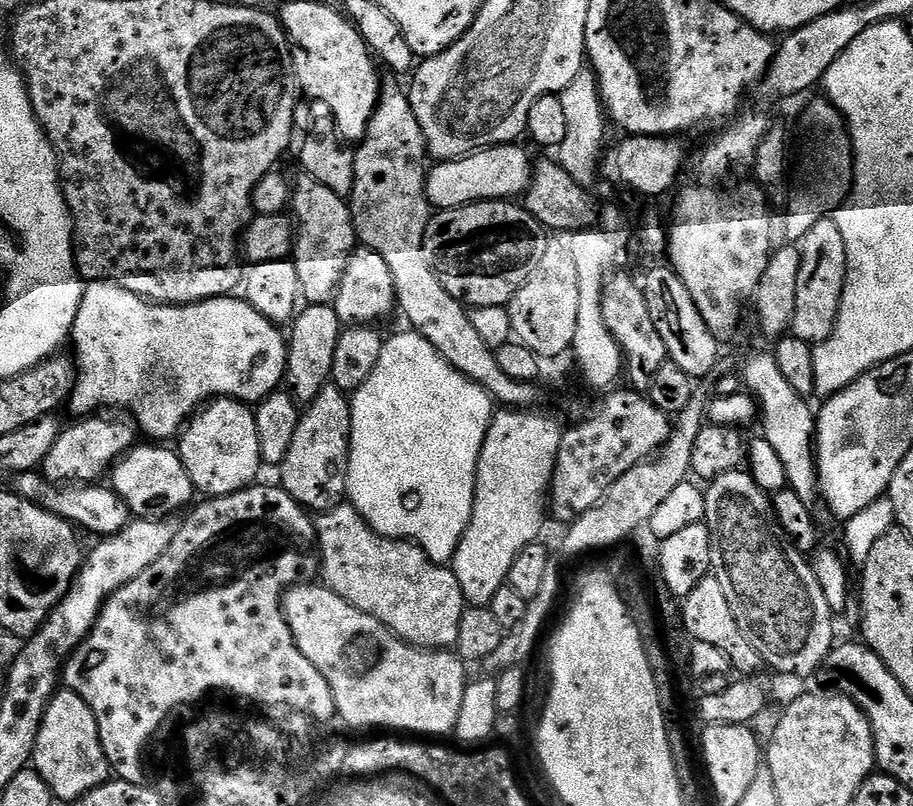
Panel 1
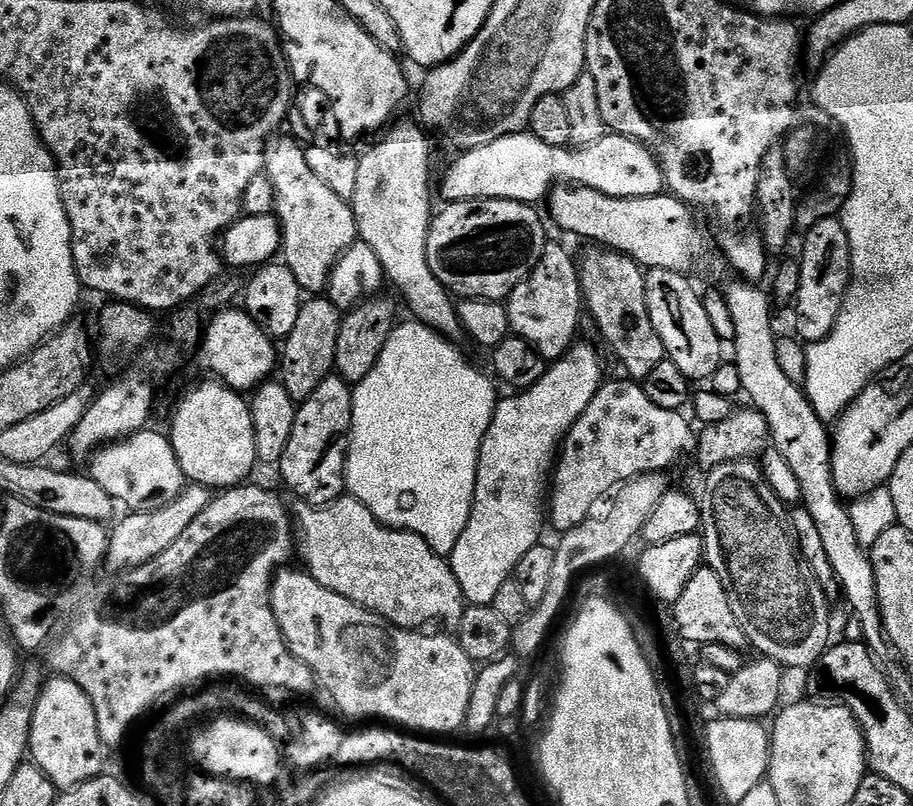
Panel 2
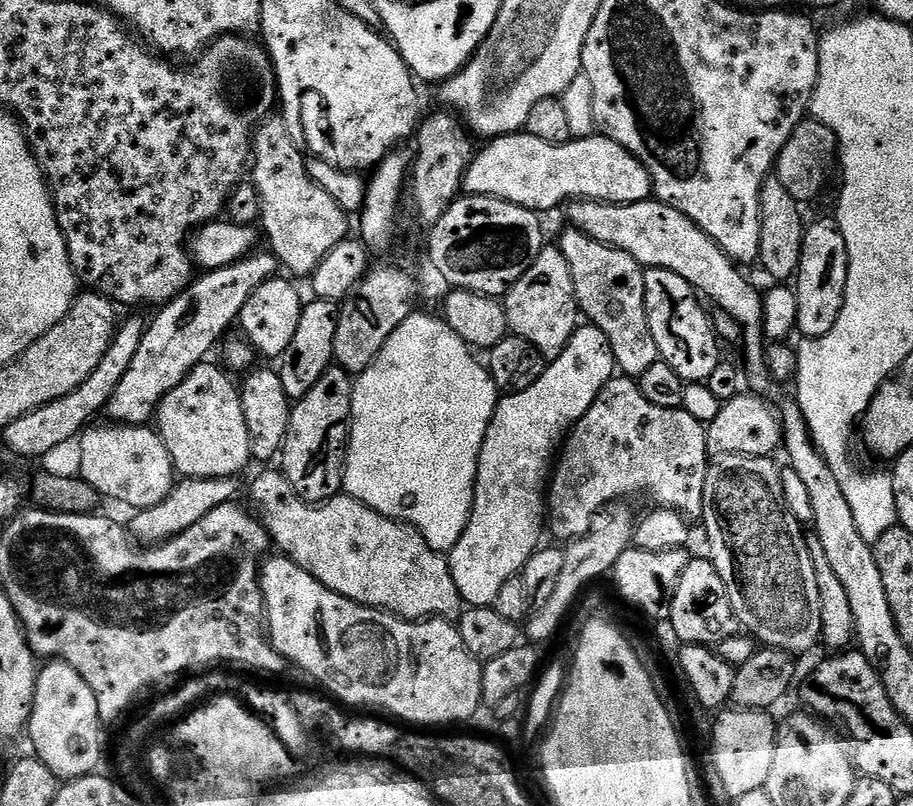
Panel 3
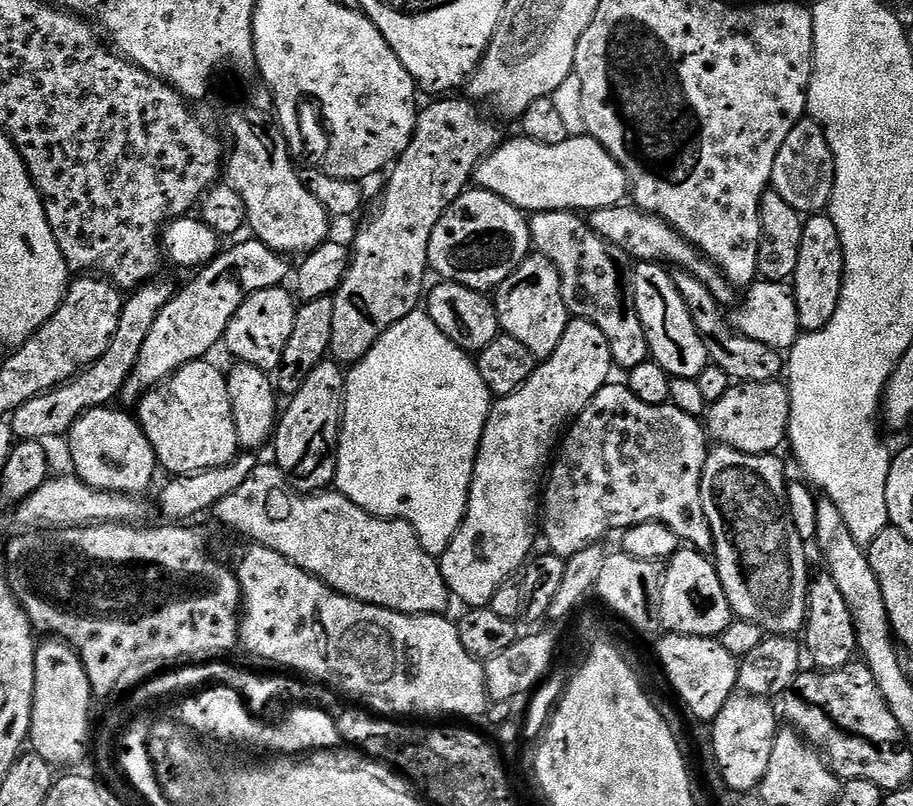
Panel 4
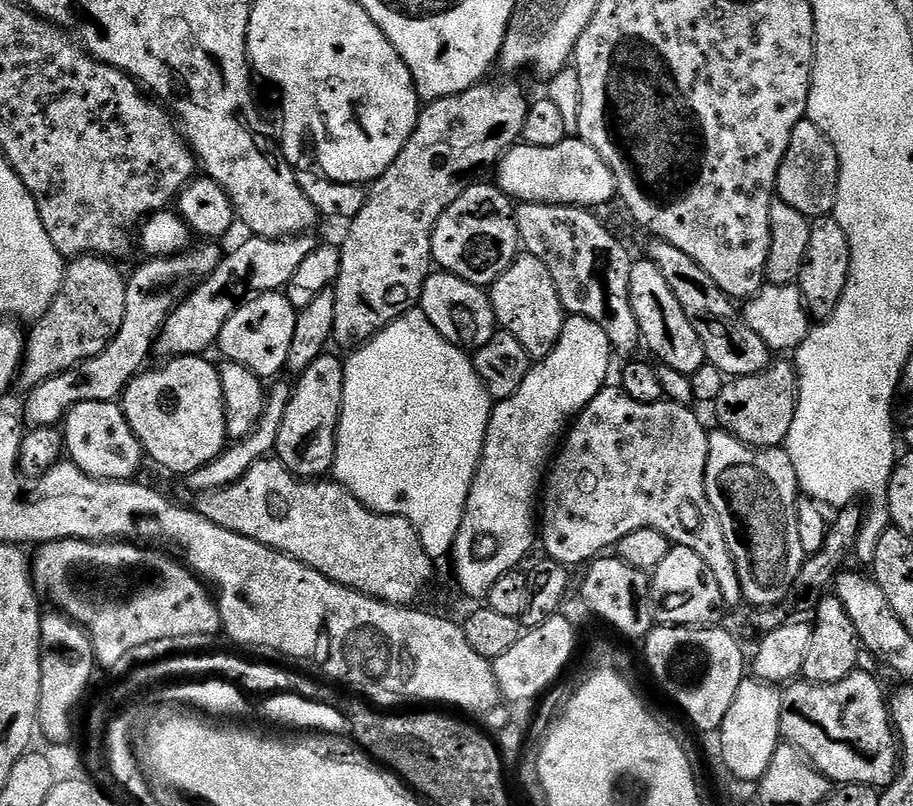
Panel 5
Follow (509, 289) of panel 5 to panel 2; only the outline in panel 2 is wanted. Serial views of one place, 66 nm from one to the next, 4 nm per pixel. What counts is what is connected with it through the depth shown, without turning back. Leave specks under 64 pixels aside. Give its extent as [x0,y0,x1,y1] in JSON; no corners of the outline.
[507,243,582,362]

